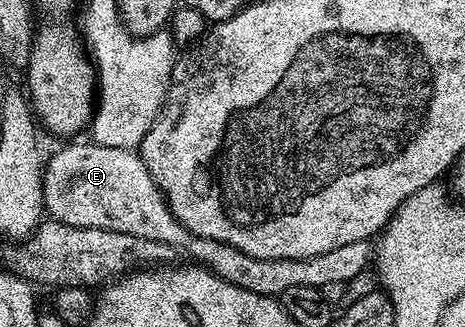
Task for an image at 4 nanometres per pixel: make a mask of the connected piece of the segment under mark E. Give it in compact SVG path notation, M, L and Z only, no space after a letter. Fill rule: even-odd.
M75 140L72 146L63 146L55 155L46 159L43 167L43 204L46 213L50 215L52 219L61 224L69 224L70 226L76 226L77 228L101 228L102 230L108 230L109 232L125 232L129 236L137 236L138 238L144 238L145 240L157 240L161 244L169 244L175 247L176 251L182 252L183 250L187 254L192 254L194 261L199 263L202 267L210 270L212 274L216 274L217 277L223 278L229 284L237 284L241 288L245 288L249 292L257 292L258 294L266 294L268 296L278 296L285 292L285 288L297 288L298 286L318 286L322 288L325 284L351 284L355 277L362 272L367 266L367 261L372 261L373 258L373 246L370 241L354 242L353 244L344 244L342 248L333 248L333 252L323 252L321 256L313 256L312 258L306 258L305 260L261 260L260 258L254 258L249 256L245 252L241 252L237 248L232 246L226 246L224 242L218 242L217 240L209 240L208 238L196 238L194 234L188 232L181 223L173 216L173 212L169 208L167 198L163 195L163 189L159 187L153 180L153 176L149 172L149 168L145 164L142 154L135 150L126 150L125 148L105 148L101 144L92 142L90 140Z

